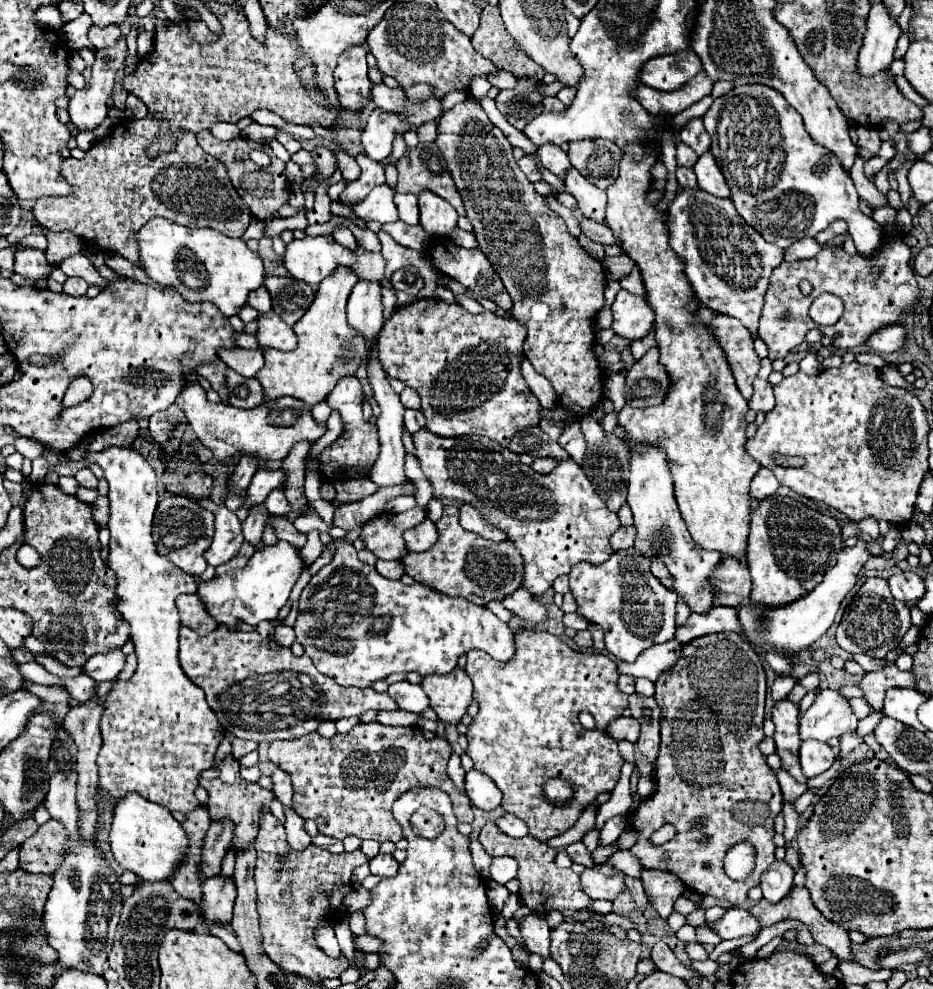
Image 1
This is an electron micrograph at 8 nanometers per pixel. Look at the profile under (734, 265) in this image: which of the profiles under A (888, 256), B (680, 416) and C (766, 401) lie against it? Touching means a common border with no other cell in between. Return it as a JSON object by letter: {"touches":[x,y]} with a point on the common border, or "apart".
{"A":{"touches":[763,296]},"B":{"touches":[680,260]},"C":"apart"}

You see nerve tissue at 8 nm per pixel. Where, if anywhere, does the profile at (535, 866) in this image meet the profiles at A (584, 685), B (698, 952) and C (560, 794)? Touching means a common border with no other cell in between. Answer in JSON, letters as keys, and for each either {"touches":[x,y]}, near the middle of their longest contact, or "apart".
{"A":{"touches":[537,837]},"B":"apart","C":"apart"}

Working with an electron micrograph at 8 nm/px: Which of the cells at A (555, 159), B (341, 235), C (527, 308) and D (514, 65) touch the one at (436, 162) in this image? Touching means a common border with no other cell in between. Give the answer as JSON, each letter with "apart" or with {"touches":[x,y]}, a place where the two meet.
{"A":"apart","B":"apart","C":{"touches":[451,176]},"D":"apart"}

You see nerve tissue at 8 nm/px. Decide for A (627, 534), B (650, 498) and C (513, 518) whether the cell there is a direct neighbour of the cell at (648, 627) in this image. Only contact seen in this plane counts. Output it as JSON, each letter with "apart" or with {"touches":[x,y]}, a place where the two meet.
{"A":{"touches":[623,549]},"B":{"touches":[640,556]},"C":{"touches":[590,562]}}

